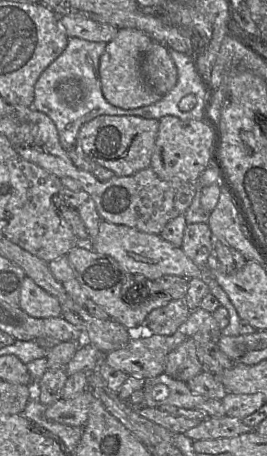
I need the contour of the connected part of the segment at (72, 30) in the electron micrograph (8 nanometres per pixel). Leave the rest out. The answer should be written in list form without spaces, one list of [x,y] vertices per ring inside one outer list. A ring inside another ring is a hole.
[[[59,16],[59,22],[69,38],[77,37],[92,42],[108,43],[119,30],[112,25],[96,22],[83,16]]]

